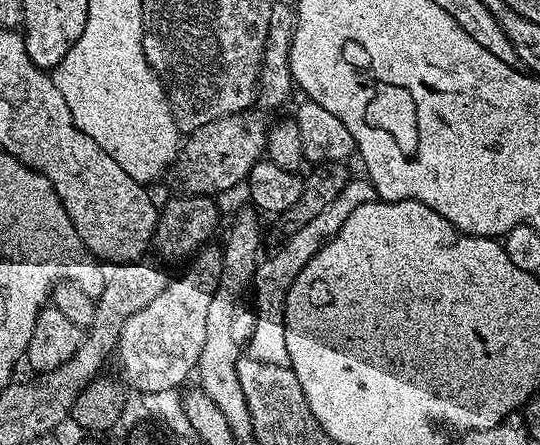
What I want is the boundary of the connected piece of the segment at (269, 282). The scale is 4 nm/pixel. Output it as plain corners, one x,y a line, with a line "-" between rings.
353,177
345,185
345,189
341,189
341,194
336,200
332,201
321,213
317,213
317,217
313,217
313,221
290,232
286,236
288,239
280,245
279,252
269,256
268,259
266,256
255,268
253,295
255,291
255,307
259,310
259,316
255,319
255,332
251,335
251,344
248,347
246,344
245,347
246,354
250,358
278,367
287,363
289,349
285,349
283,310
287,294
297,273
301,273
301,269
305,269
305,265
311,260
313,253
317,253
317,249
321,249
327,240
332,239
337,233
337,229
341,229
341,225
345,225
345,217
349,217
349,213
353,213
353,209
357,209
357,205
374,203
376,199
377,196
370,179

